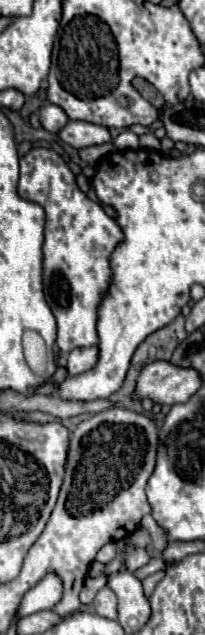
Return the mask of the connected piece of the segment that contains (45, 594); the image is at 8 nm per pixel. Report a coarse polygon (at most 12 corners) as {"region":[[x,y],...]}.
{"region":[[48,573],[24,595],[18,617],[52,609],[62,597],[62,581]]}

